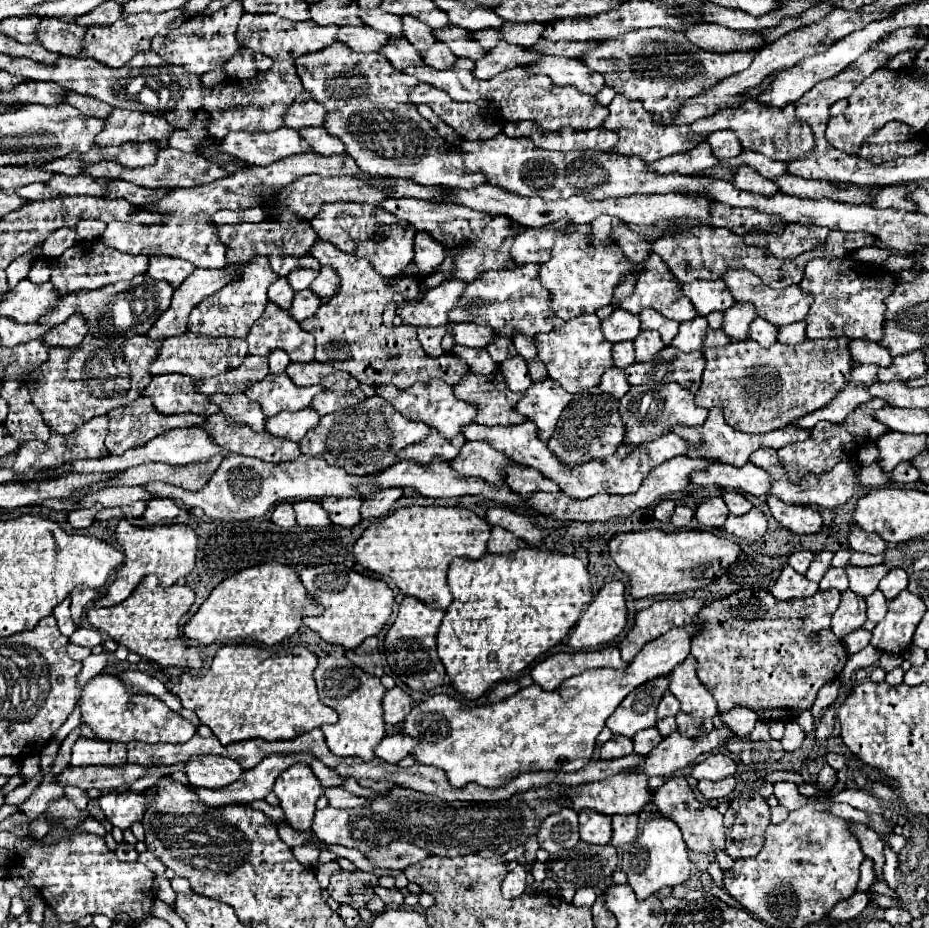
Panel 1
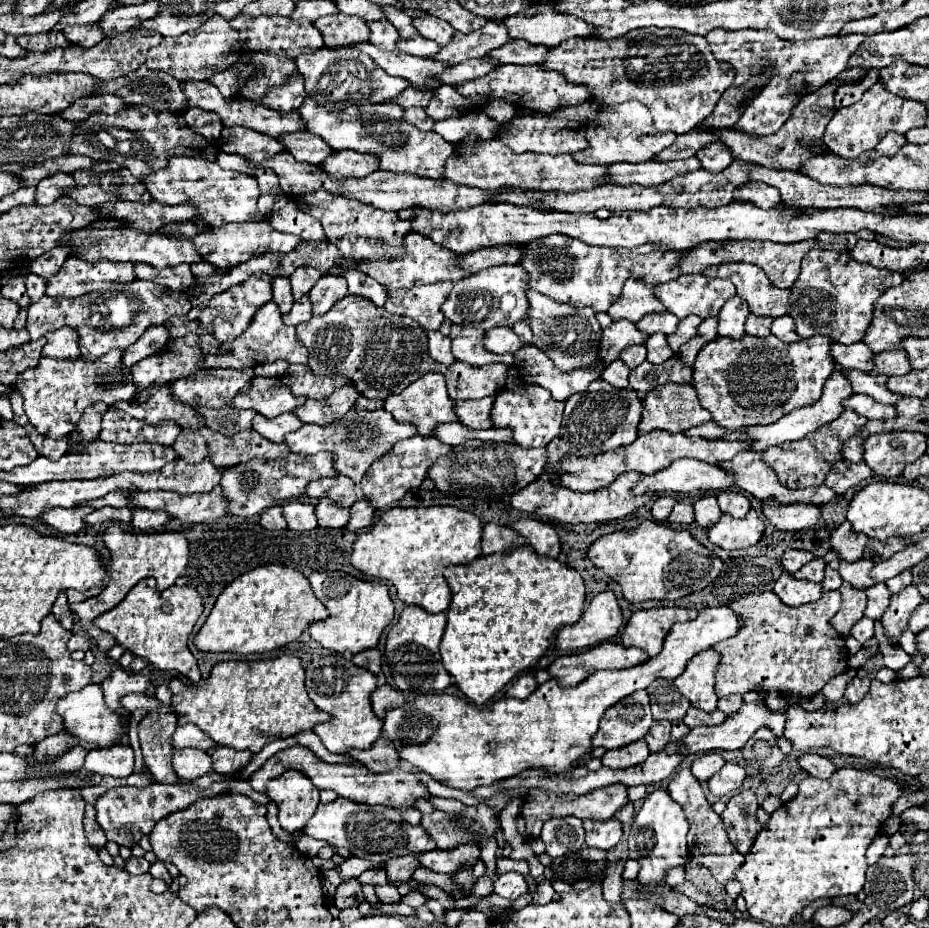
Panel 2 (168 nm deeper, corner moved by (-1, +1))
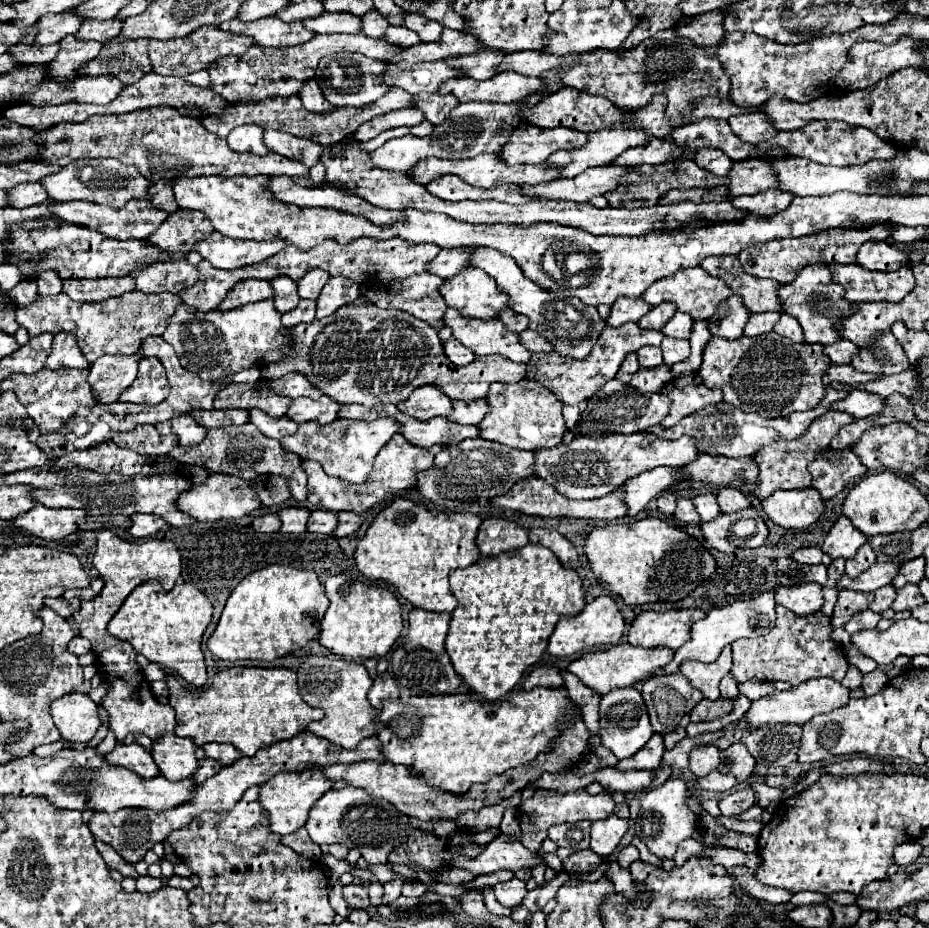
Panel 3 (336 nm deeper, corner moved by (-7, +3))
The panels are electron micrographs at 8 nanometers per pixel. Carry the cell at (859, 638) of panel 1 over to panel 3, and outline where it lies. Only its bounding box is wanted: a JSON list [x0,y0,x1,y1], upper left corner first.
[845,610,881,634]

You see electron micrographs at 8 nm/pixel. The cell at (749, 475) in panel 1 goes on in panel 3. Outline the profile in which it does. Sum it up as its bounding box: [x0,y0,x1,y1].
[623,468,689,516]

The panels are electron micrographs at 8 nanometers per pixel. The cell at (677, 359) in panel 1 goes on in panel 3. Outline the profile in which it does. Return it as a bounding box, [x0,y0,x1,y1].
[631,364,673,392]

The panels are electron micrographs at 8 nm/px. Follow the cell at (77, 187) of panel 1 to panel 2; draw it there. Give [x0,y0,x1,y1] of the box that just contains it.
[35,174,63,204]

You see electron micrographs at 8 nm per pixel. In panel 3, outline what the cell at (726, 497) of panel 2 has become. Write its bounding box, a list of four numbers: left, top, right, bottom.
[717,488,751,512]

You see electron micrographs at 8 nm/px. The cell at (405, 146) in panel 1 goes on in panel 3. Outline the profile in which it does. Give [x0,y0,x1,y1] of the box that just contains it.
[299,80,333,112]

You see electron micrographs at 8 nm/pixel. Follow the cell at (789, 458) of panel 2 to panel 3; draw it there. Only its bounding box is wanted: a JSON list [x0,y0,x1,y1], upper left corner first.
[747,410,855,500]

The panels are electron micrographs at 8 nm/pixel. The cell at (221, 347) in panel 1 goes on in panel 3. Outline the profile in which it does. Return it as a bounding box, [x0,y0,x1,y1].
[121,358,169,404]

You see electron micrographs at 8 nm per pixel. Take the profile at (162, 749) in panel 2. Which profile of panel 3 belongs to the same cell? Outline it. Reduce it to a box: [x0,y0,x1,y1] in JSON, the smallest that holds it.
[73,530,181,742]

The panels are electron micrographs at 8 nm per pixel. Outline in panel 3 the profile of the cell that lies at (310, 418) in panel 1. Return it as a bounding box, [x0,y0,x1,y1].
[249,408,299,440]

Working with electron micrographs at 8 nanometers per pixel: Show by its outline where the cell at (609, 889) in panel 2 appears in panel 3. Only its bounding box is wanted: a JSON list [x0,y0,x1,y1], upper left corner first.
[617,844,639,868]

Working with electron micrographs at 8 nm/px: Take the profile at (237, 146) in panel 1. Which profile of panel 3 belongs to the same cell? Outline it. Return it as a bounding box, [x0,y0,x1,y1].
[229,124,271,154]

